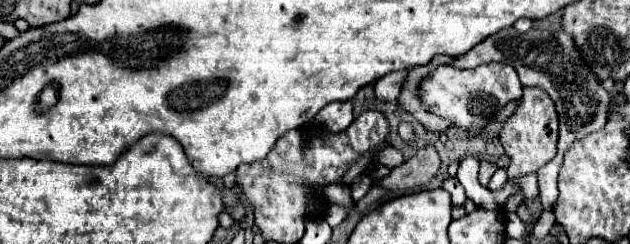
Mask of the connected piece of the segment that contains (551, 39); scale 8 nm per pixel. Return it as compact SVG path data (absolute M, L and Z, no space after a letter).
M505 28L499 30L497 34L489 36L487 40L479 42L473 50L463 54L461 58L455 58L451 64L459 68L475 68L485 62L507 62L517 68L519 80L523 86L539 86L543 88L551 100L557 106L559 114L559 152L557 156L547 162L539 172L537 172L537 182L539 182L539 200L545 210L555 208L557 204L557 174L563 164L563 156L569 150L569 146L591 132L597 132L605 126L607 122L607 102L611 100L611 94L599 86L599 80L583 60L579 58L579 52L575 50L575 44L571 42L569 34L563 34L563 30L557 32L547 32L547 30L529 30L525 34L519 34L515 28Z

